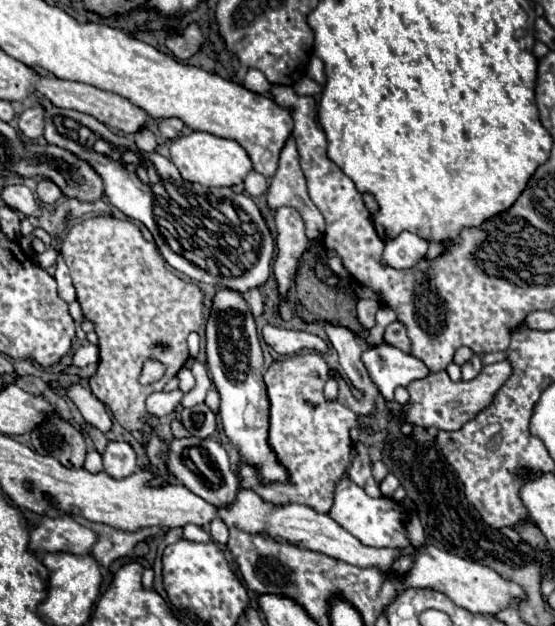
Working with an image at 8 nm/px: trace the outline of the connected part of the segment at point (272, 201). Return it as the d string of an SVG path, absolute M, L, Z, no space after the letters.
M289 137L287 145L281 151L279 169L273 175L271 185L267 189L267 205L271 209L279 209L279 207L297 209L305 221L309 239L319 239L325 231L325 221L307 195L307 185L299 167L299 155L293 137Z

